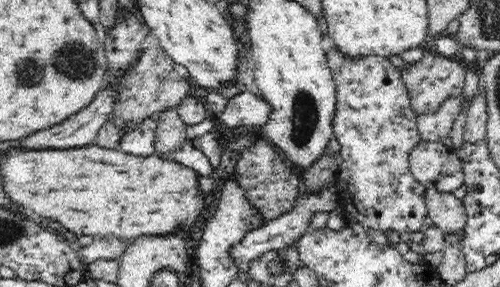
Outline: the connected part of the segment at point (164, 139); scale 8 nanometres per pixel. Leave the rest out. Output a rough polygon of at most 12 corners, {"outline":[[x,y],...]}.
{"outline":[[175,109],[161,112],[155,154],[169,156],[187,141]]}

